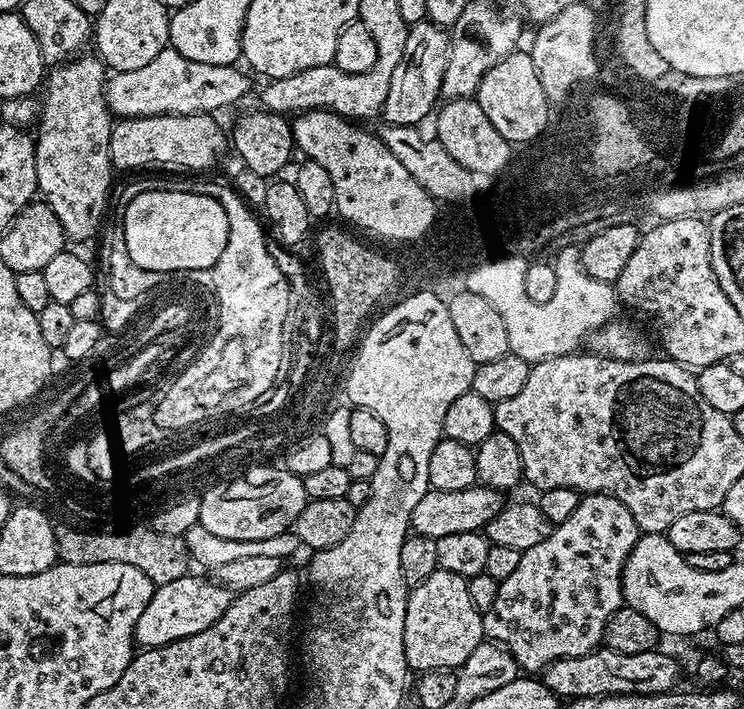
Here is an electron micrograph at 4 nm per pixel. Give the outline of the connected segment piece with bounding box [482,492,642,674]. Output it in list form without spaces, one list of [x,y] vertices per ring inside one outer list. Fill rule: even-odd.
[[[589,492],[575,507],[557,528],[555,525],[549,531],[545,540],[538,542],[538,546],[521,552],[514,574],[500,581],[494,606],[482,616],[485,637],[508,648],[516,665],[528,674],[543,673],[545,666],[555,660],[595,652],[601,647],[610,618],[626,604],[622,581],[624,563],[642,535],[634,522],[634,514],[607,492]]]

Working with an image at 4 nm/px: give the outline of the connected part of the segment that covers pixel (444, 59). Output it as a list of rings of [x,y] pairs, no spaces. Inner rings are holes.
[[[427,19],[409,27],[406,50],[402,50],[402,62],[398,62],[394,78],[390,78],[390,94],[384,103],[382,116],[387,123],[420,126],[428,115],[428,119],[433,115],[436,100],[441,99],[440,87],[448,66],[449,49],[450,36],[441,25]]]

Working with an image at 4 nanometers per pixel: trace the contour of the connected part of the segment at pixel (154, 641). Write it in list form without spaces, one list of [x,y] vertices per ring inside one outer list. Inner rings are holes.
[[[189,574],[178,578],[178,582],[159,585],[138,618],[135,643],[144,650],[161,648],[170,642],[181,640],[190,634],[198,634],[214,626],[214,622],[218,622],[218,618],[222,618],[224,611],[232,604],[234,592],[223,584],[208,580],[199,580],[195,574]]]

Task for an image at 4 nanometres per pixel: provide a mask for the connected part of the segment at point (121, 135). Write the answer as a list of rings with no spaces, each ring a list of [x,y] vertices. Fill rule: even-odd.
[[[208,114],[189,116],[133,116],[120,118],[112,125],[110,154],[113,169],[120,168],[160,168],[163,164],[173,164],[184,170],[204,170],[208,168],[226,148],[226,132]]]

